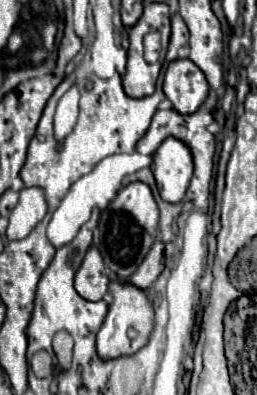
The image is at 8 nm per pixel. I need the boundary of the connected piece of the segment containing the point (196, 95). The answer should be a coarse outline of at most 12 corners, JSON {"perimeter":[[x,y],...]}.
{"perimeter":[[191,60],[165,70],[163,92],[179,114],[205,102],[209,84]]}

